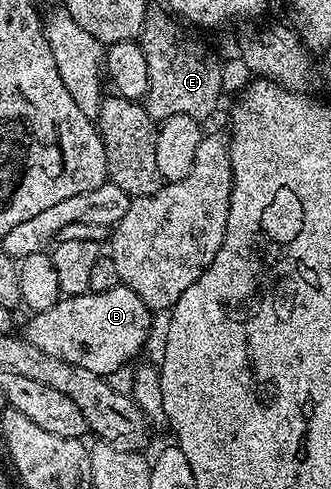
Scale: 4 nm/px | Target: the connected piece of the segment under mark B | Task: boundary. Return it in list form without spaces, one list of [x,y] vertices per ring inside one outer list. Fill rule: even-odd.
[[[121,283],[101,293],[89,291],[77,297],[61,296],[60,302],[54,307],[41,313],[33,312],[31,316],[22,329],[22,335],[34,343],[38,351],[46,351],[46,355],[54,355],[54,359],[66,359],[66,363],[86,367],[86,371],[94,371],[99,377],[107,378],[110,371],[118,371],[118,367],[129,364],[133,360],[131,357],[143,347],[152,329],[154,313],[134,290]]]

